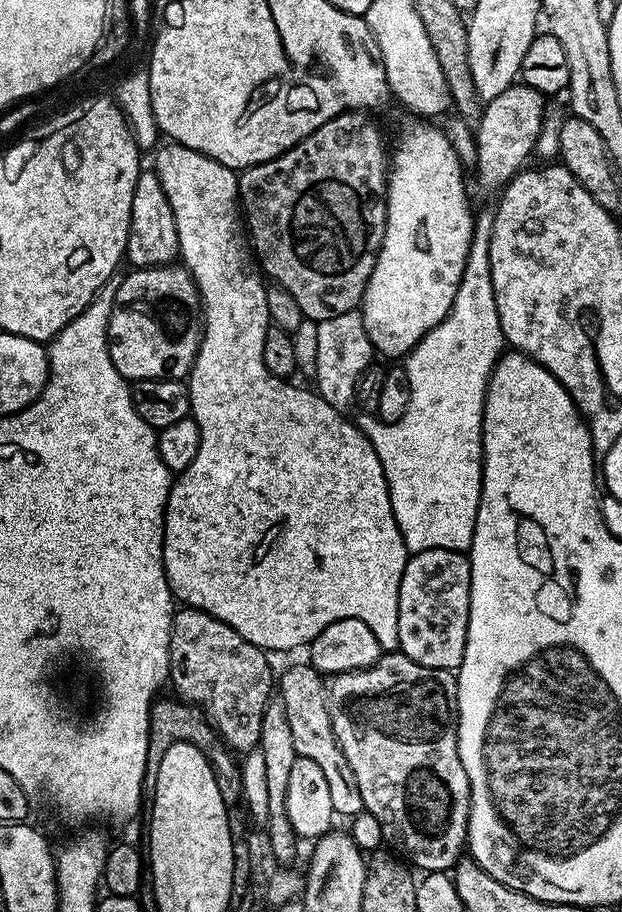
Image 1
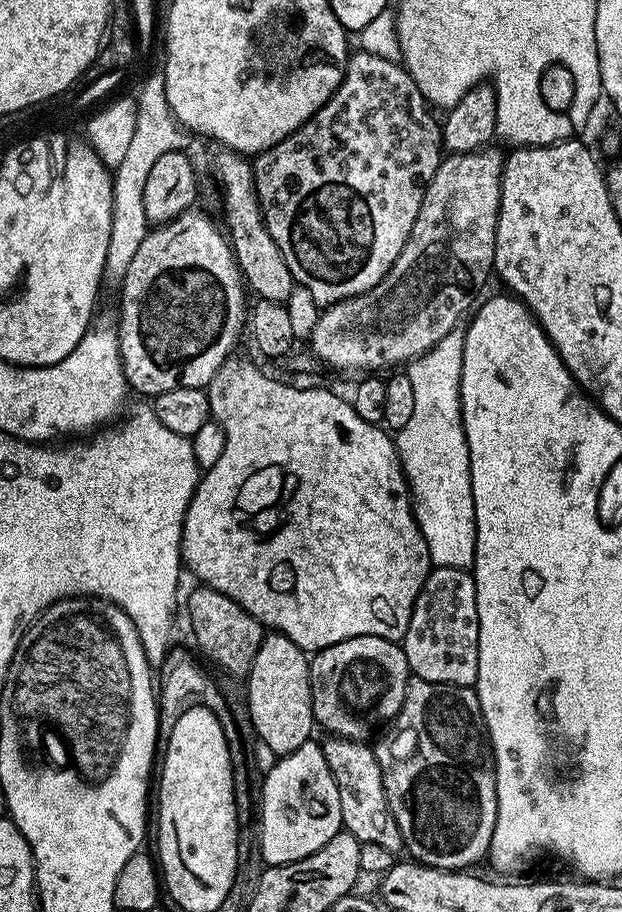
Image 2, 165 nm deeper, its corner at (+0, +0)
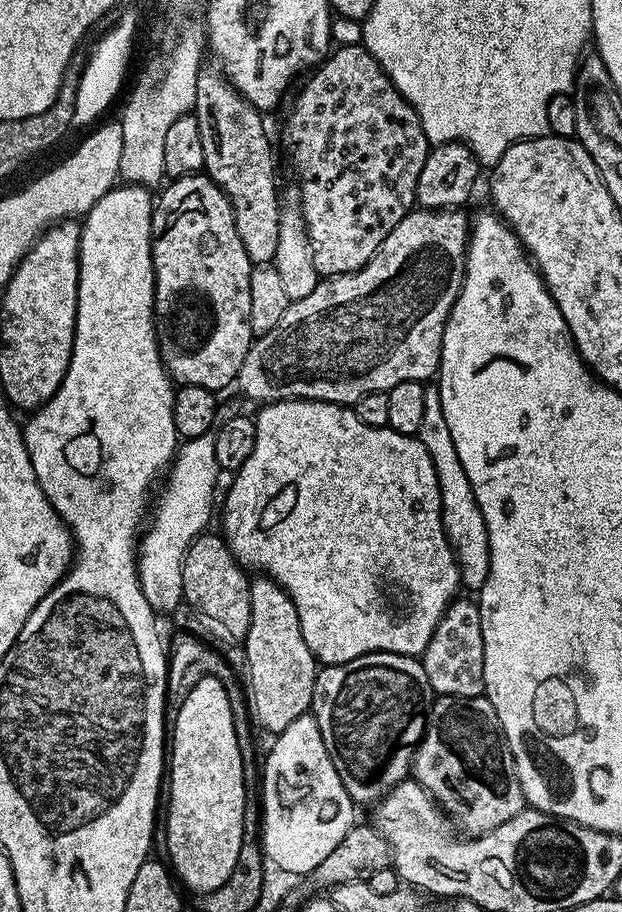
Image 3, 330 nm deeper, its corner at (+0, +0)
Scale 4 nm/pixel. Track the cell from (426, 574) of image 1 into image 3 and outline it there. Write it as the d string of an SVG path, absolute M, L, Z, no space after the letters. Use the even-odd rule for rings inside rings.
M462 597L451 602L443 617L439 620L423 656L420 658L426 670L429 689L437 695L476 697L484 693L485 688L485 647L482 646L481 614L479 605L472 599Z

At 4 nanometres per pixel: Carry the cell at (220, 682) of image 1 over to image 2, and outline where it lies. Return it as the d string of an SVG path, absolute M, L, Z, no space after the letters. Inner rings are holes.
M196 586L188 596L188 620L192 623L192 632L196 635L196 644L224 672L232 676L247 677L250 666L254 662L254 654L258 654L258 646L263 642L266 629L234 598L226 598L218 590L207 586Z

